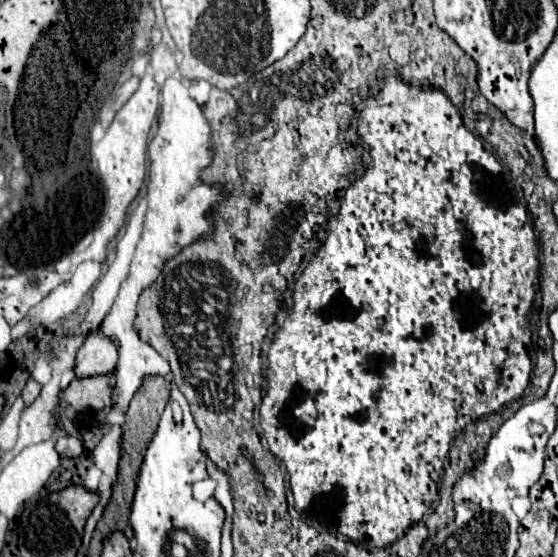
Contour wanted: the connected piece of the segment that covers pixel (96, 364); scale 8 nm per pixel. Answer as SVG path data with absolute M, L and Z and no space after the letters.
M100 331L86 337L84 345L78 349L74 373L78 379L108 375L116 367L116 341L104 337Z

